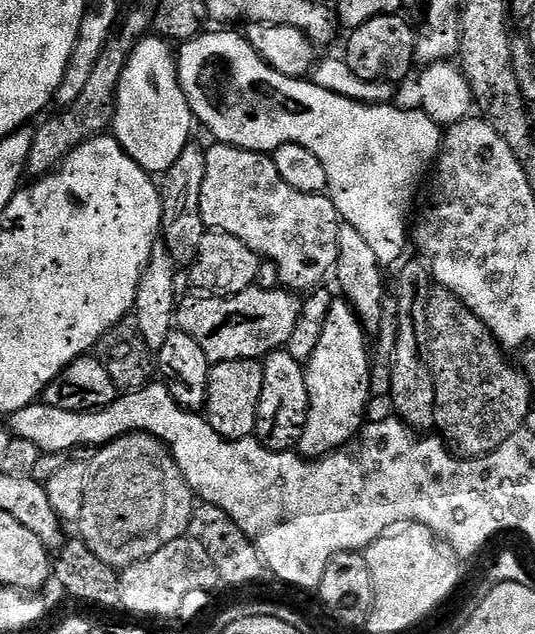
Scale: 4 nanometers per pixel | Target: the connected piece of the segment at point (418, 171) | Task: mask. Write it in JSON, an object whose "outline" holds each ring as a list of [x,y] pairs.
{"outline":[[[232,28],[217,30],[220,30],[217,34],[197,34],[189,42],[183,43],[176,54],[182,92],[186,92],[193,119],[199,125],[201,122],[216,137],[213,139],[217,143],[226,146],[271,155],[279,146],[298,144],[314,152],[326,171],[330,197],[343,225],[358,228],[367,246],[374,251],[374,256],[378,256],[381,266],[395,267],[405,257],[404,249],[410,246],[408,213],[412,210],[416,189],[424,173],[433,169],[440,156],[441,126],[420,108],[403,110],[399,104],[359,102],[326,91],[313,80],[282,76],[282,72],[262,60],[260,53],[249,44],[243,33],[235,34]]]}

